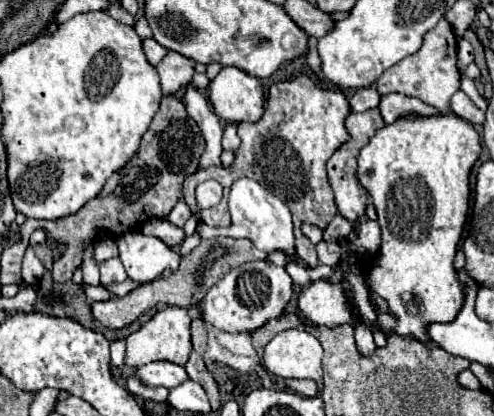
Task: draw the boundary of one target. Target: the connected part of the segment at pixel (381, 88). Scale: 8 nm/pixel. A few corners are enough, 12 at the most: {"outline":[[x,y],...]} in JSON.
{"outline":[[446,19],[376,81],[442,113],[458,91],[456,35]]}

